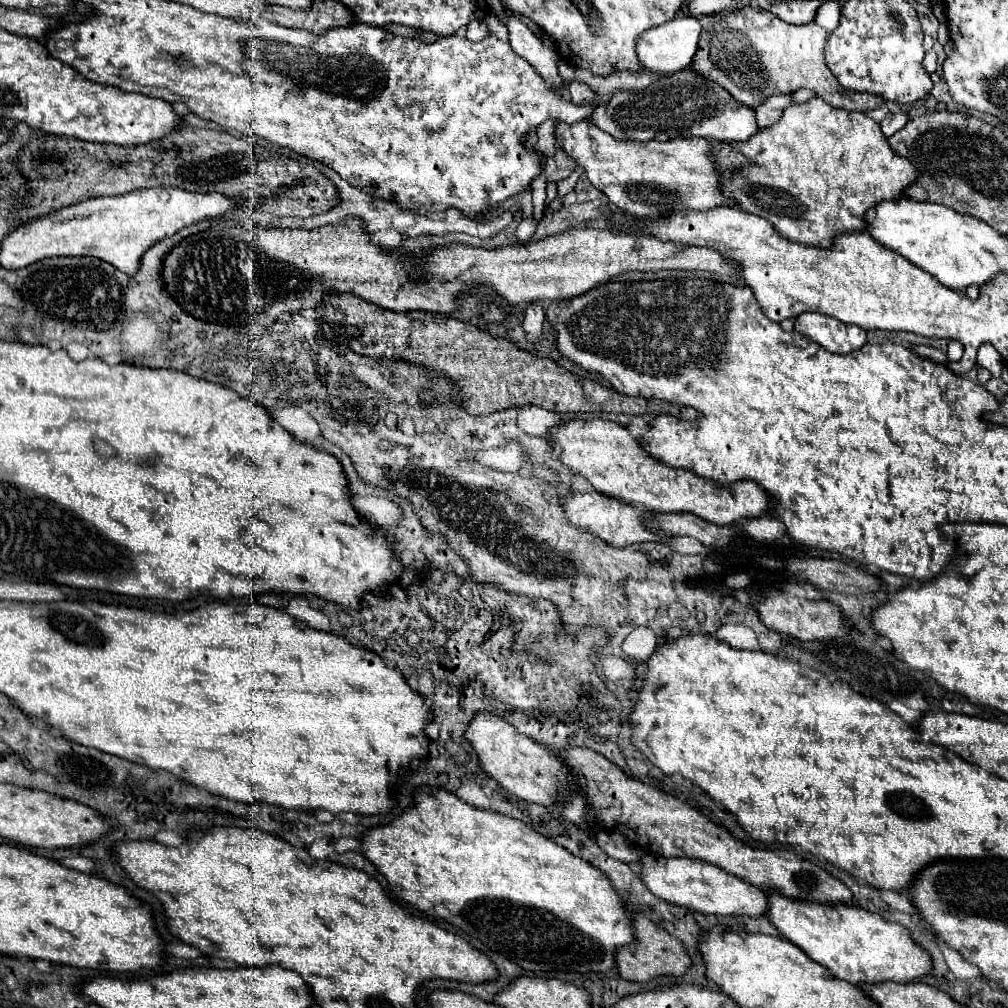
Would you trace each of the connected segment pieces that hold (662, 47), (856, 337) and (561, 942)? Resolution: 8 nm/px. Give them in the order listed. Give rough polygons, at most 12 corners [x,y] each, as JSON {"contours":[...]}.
{"contours":[[[676,17],[638,37],[654,73],[692,65],[700,21]],[[804,313],[796,331],[832,353],[852,353],[866,331],[834,317]],[[420,787],[360,847],[504,985],[606,973],[612,881],[520,819]]]}

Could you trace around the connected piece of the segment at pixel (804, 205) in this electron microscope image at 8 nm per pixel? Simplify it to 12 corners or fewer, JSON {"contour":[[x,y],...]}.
{"contour":[[818,97],[734,149],[724,195],[830,247],[920,177]]}

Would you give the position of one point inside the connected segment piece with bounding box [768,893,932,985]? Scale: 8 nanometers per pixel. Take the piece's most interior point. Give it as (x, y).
(858, 946)

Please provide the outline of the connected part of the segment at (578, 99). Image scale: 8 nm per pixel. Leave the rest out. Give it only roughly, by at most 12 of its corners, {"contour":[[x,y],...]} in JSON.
{"contour":[[580,81],[568,85],[572,103],[586,105],[596,99],[594,91]]}

